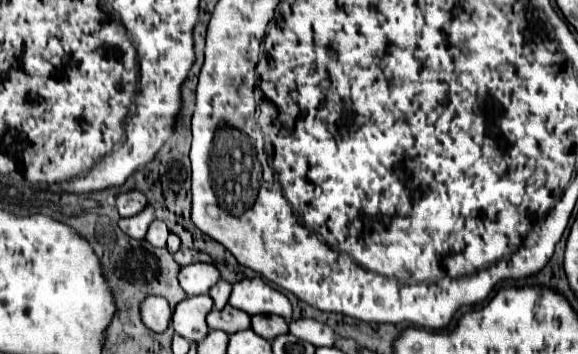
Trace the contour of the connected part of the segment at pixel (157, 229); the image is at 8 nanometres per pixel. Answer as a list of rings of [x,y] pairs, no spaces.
[[[153,221],[153,225],[149,227],[149,231],[147,231],[147,241],[151,243],[151,245],[155,245],[155,247],[165,247],[165,243],[167,243],[167,235],[169,235],[169,229],[167,229],[167,225],[163,223],[163,221]]]

